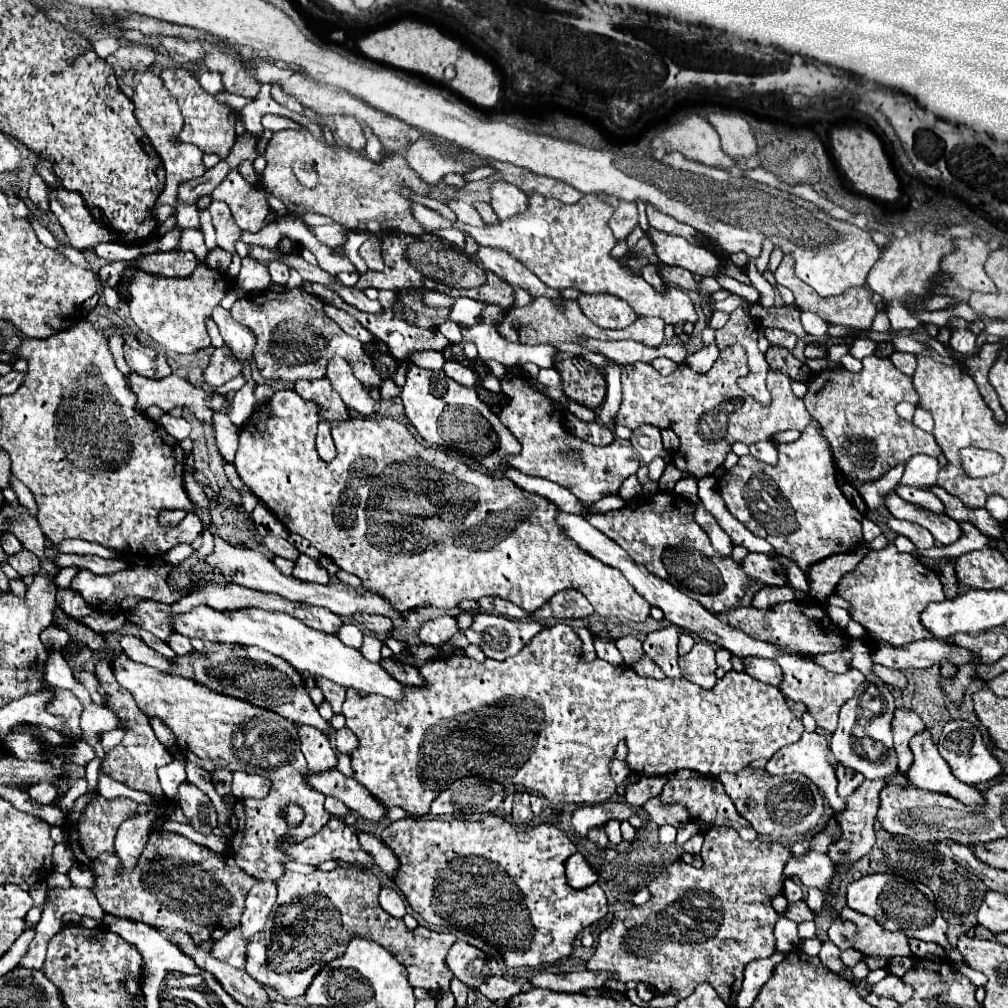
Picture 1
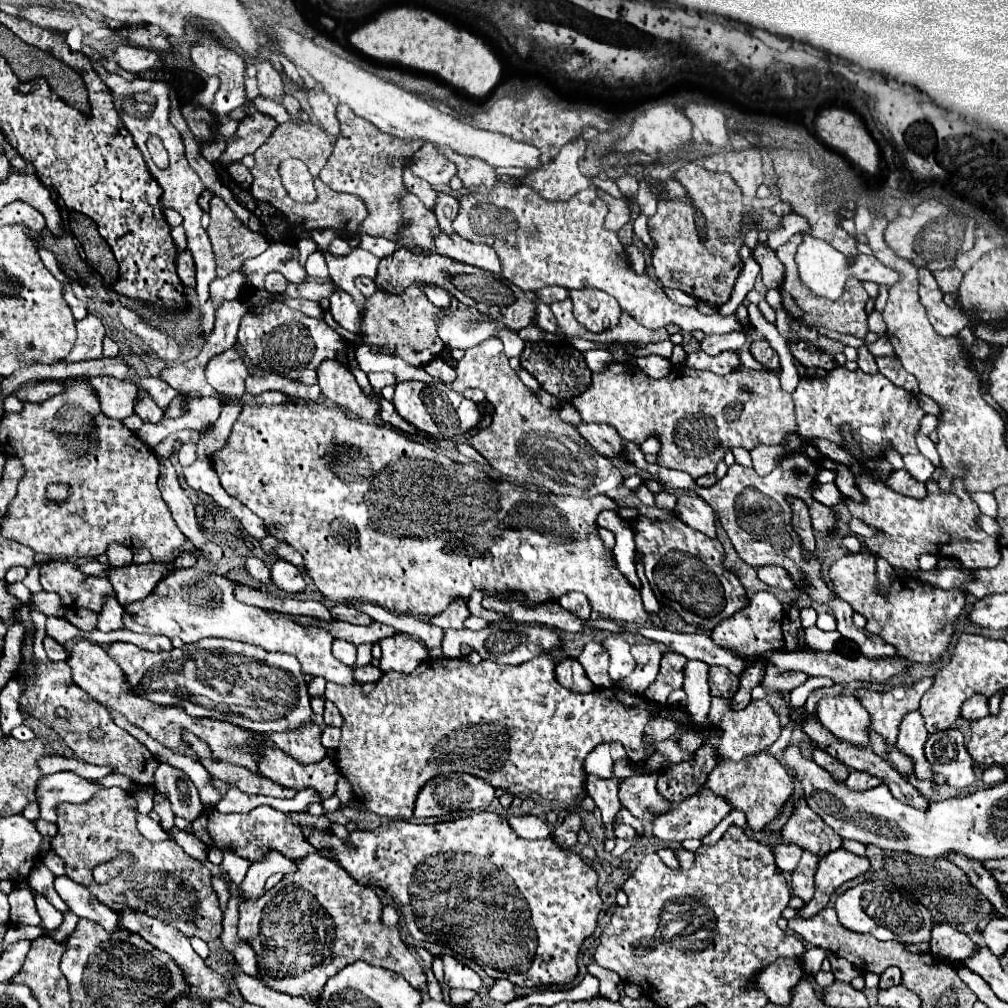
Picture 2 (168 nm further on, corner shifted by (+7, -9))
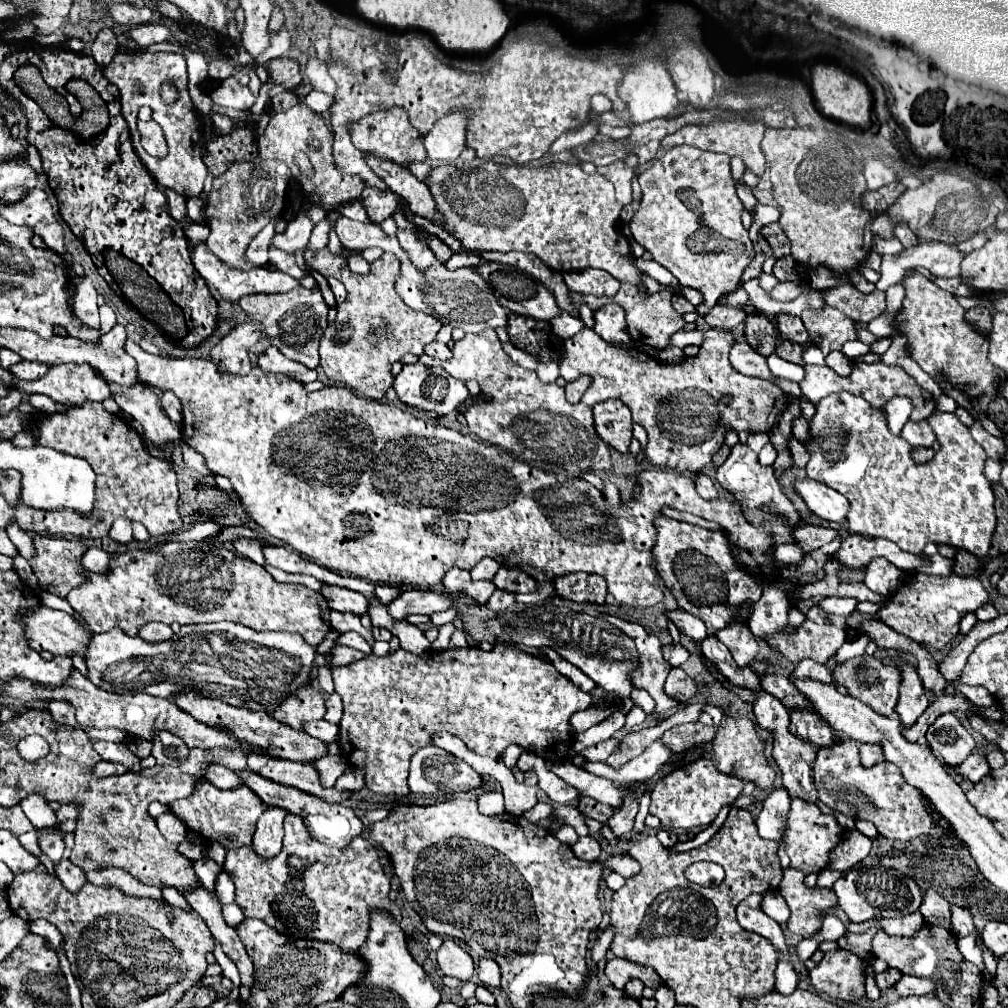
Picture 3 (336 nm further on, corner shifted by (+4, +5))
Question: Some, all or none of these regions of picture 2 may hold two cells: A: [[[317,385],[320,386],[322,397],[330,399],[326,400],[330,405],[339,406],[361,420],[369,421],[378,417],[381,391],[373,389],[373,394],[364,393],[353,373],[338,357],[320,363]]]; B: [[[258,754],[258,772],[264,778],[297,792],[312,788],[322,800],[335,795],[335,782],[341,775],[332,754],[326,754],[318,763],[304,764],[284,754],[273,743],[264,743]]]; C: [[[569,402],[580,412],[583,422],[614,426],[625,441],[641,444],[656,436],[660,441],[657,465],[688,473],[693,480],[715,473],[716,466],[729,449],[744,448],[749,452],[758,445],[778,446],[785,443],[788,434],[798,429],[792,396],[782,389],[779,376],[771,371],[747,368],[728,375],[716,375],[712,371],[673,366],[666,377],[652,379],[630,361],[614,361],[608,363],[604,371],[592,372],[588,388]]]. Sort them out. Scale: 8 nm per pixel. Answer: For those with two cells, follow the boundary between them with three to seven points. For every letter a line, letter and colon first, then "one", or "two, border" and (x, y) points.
A: one
B: one
C: one

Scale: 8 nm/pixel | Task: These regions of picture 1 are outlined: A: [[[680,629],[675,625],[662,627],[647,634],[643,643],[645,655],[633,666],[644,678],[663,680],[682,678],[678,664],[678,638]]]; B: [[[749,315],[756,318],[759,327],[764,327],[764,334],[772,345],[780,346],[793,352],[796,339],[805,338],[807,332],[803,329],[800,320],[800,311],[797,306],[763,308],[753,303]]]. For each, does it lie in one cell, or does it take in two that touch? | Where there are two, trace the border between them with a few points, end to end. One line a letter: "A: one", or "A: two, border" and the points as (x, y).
A: two, border (646, 656), (648, 655), (658, 665), (666, 678)
B: two, border (765, 329), (767, 327), (782, 328), (789, 331), (796, 338)

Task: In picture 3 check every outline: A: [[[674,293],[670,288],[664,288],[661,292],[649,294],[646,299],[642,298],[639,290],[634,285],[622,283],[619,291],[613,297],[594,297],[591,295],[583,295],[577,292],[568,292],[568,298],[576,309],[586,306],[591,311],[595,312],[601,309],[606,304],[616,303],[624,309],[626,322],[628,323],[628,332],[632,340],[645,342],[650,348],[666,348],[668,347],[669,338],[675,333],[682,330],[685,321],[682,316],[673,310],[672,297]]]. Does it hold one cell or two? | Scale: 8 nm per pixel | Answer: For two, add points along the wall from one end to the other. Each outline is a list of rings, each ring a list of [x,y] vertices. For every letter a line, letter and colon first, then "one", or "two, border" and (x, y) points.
A: one

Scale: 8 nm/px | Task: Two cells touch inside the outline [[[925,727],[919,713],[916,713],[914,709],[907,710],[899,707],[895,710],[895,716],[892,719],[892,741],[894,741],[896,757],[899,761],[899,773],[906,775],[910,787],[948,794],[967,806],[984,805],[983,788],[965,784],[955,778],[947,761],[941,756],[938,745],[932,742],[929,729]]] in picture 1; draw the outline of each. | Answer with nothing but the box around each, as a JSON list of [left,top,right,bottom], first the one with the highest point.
[[892,707,926,775],[906,728,985,806]]

